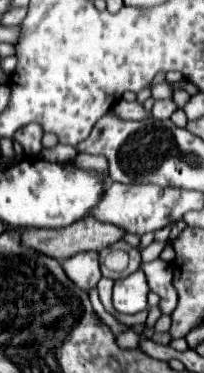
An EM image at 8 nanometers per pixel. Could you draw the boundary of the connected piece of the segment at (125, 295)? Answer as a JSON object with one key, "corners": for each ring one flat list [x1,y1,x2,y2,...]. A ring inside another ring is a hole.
{"corners":[[138,269,136,273,118,279,114,283,114,291,112,291,112,303,116,307,118,313,128,313,134,315,142,309,146,309,146,295,148,295,148,285,146,285,146,277,144,273]]}

